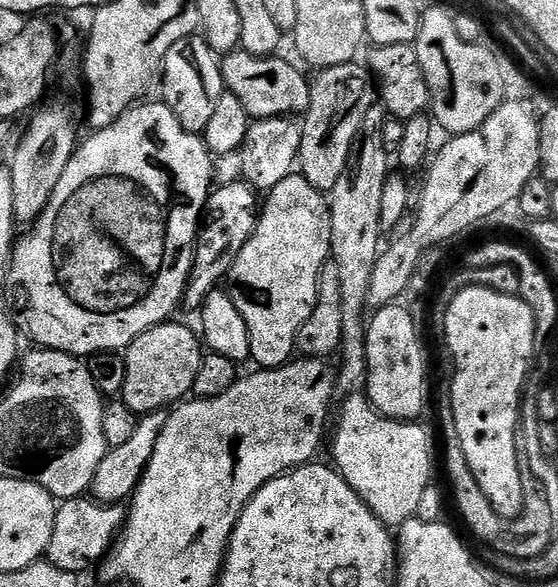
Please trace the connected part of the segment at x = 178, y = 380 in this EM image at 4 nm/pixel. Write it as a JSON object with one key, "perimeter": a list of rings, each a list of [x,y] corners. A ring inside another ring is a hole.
{"perimeter":[[[166,323],[148,329],[124,350],[125,386],[120,400],[138,415],[168,410],[184,402],[193,392],[195,375],[203,356],[198,334],[185,325]],[[169,405],[169,406],[168,406]]]}

